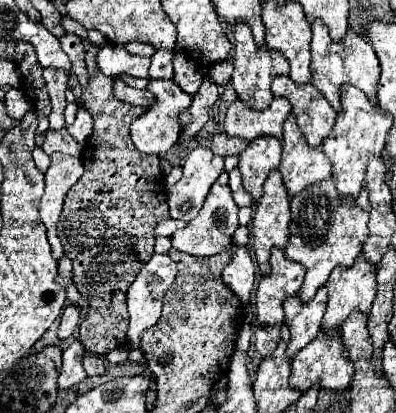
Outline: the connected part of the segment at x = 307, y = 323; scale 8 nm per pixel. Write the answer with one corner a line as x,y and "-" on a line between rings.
321,286
311,302
301,302
299,296
287,298
285,306
285,322
289,324
291,340
287,348
287,356
293,358
301,348
305,348
321,328
321,320
327,308
327,288

